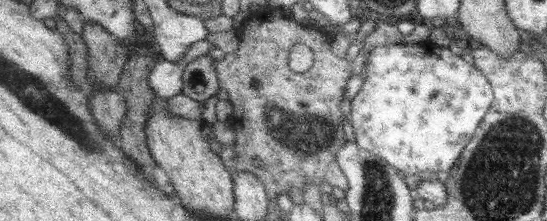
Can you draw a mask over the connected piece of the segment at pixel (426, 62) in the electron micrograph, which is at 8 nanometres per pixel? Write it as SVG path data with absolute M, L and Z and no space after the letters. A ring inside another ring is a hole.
M432 42L378 46L366 54L369 70L366 84L352 100L351 122L357 143L364 150L387 160L411 181L416 180L422 172L450 173L490 110L494 93L487 76L474 64L454 54L450 48L440 48Z

